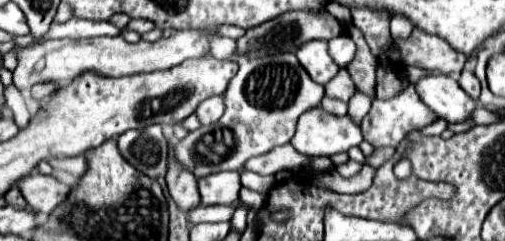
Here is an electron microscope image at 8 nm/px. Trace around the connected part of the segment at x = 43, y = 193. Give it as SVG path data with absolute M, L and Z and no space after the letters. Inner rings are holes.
M41 173L27 175L17 185L23 197L27 199L29 207L35 213L43 213L43 215L51 215L51 211L55 211L55 207L59 207L59 203L63 203L63 199L67 199L67 195L73 189L71 185L65 185L59 179Z

